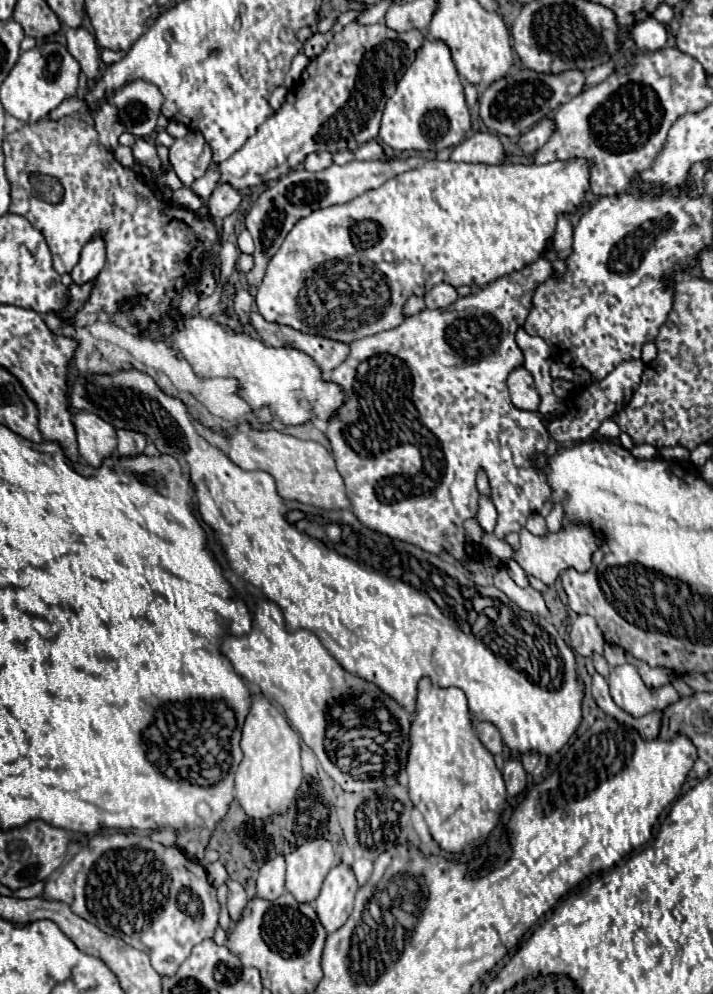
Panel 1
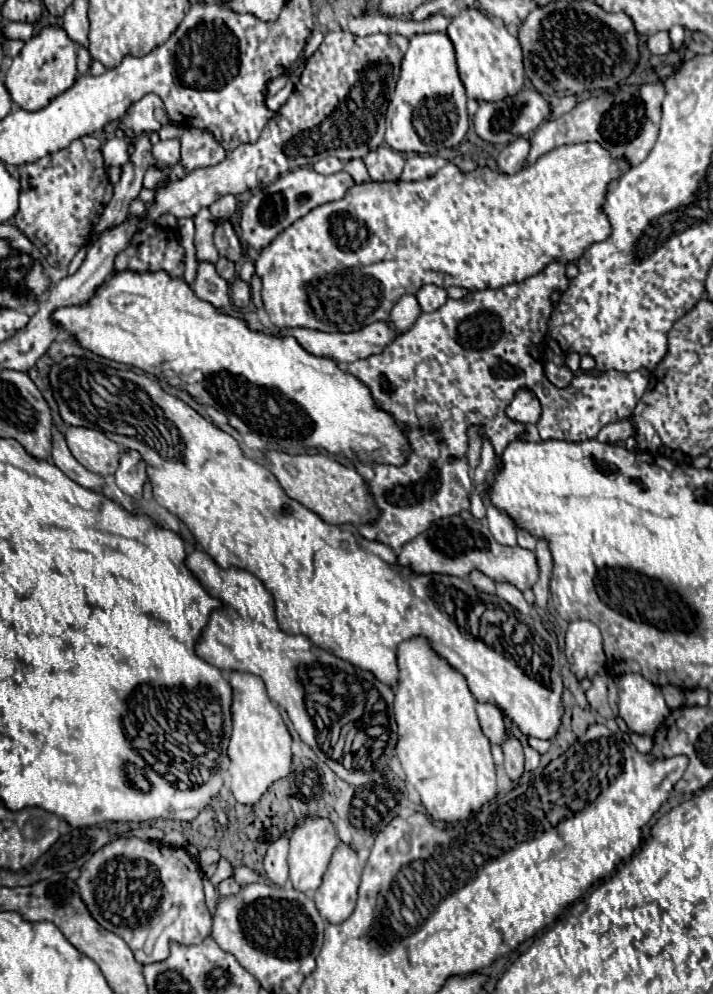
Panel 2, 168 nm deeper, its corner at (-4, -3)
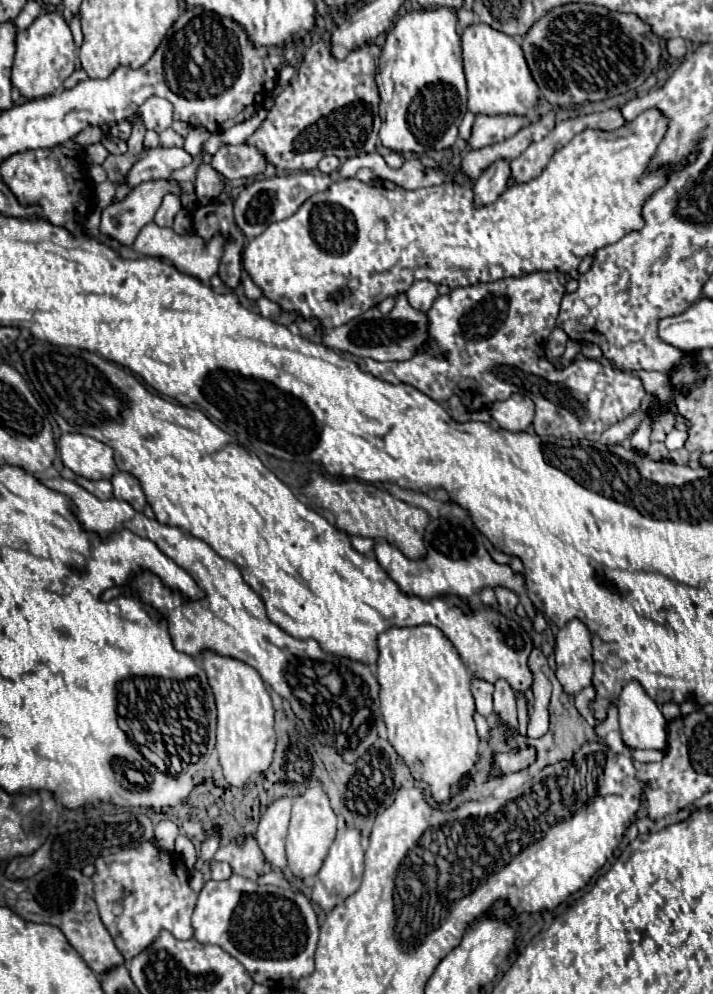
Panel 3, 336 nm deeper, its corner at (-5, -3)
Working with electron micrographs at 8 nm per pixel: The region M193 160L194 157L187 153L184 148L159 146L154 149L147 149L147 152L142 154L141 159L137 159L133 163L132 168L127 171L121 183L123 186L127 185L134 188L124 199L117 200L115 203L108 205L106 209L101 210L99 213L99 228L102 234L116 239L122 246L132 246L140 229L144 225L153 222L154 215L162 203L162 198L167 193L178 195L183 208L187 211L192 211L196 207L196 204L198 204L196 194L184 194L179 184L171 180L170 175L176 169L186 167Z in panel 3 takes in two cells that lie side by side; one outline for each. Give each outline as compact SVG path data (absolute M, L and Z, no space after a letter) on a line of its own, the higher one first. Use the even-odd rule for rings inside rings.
M159 146L147 149L141 159L137 159L127 171L121 185L134 187L150 180L171 180L170 175L173 171L186 167L193 160L194 157L184 148Z
M150 180L134 186L134 188L120 201L108 205L106 209L101 210L99 213L99 228L102 234L110 236L116 241L120 242L122 246L132 246L132 243L136 240L140 229L150 222L153 222L154 215L157 213L162 198L167 193L178 195L183 208L187 211L192 211L196 207L197 197L195 193L186 195L182 192L181 187L174 180Z

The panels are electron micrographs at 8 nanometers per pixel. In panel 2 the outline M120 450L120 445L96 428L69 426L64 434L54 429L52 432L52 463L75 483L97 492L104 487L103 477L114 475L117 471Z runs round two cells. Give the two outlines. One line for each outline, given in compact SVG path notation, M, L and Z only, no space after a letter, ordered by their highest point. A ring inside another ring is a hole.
M69 426L65 431L73 457L96 475L114 475L119 467L120 445L96 428Z
M54 429L52 432L51 461L57 465L61 471L65 472L65 475L75 481L75 483L97 492L102 491L104 478L92 473L86 467L83 467L83 465L73 457L73 453L71 453L67 446L65 434Z

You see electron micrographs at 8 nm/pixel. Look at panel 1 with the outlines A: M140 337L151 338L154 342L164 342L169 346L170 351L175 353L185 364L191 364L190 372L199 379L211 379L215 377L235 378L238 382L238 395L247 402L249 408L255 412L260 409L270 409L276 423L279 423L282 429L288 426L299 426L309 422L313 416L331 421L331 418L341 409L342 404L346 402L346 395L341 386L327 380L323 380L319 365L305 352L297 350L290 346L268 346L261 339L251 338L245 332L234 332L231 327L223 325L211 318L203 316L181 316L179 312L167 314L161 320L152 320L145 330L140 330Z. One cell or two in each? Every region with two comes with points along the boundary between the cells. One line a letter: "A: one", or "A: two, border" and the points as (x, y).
A: one

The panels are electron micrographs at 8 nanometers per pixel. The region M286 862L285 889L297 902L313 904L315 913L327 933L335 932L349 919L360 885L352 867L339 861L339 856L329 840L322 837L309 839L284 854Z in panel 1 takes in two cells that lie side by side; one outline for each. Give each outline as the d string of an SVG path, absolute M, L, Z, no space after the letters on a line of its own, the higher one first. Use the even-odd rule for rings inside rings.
M309 839L284 854L285 889L297 902L313 904L321 892L329 870L339 863L339 856L329 840Z
M342 861L325 876L313 907L327 933L337 931L349 919L360 887L355 878L352 867Z

